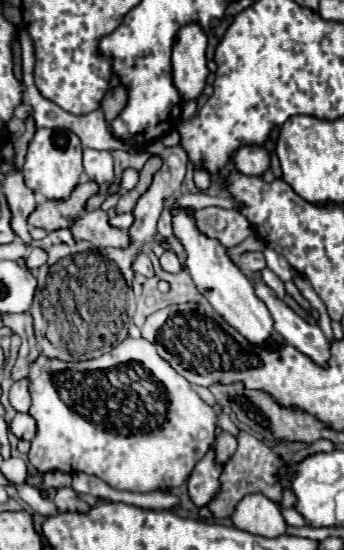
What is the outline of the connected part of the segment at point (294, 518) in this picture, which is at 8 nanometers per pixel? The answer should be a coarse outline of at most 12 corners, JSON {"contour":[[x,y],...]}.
{"contour":[[294,506],[282,510],[286,524],[304,526],[304,516]]}

